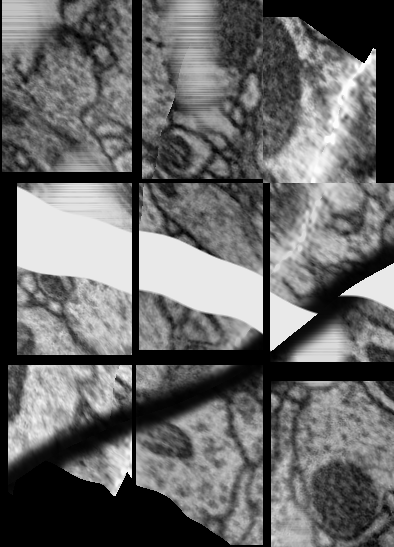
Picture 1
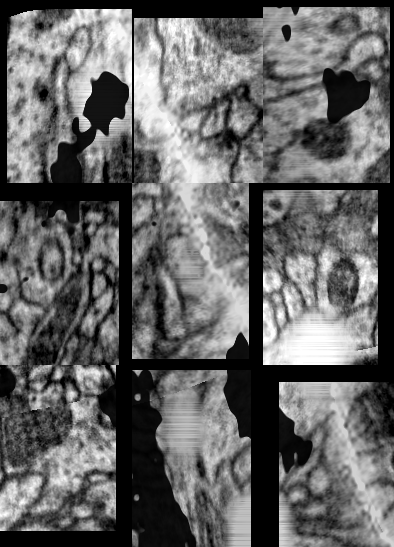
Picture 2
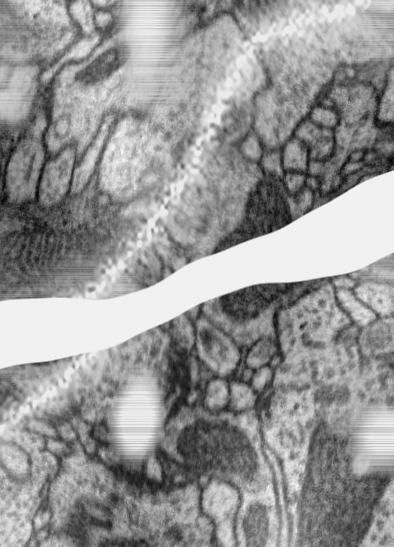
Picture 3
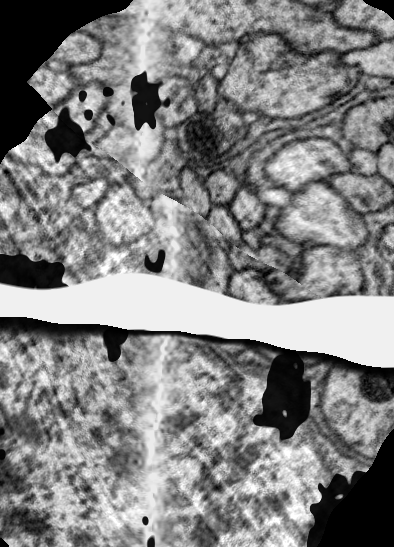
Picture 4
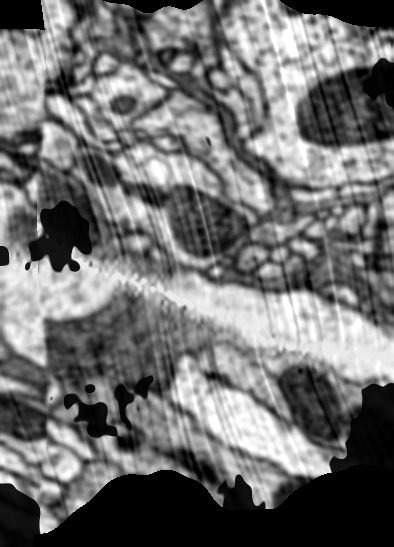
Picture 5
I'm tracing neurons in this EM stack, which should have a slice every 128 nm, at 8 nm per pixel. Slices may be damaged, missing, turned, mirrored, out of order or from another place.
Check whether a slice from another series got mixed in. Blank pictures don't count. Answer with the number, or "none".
4

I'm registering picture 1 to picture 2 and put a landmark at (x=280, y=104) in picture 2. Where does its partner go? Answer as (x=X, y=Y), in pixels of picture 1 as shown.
(x=234, y=453)

